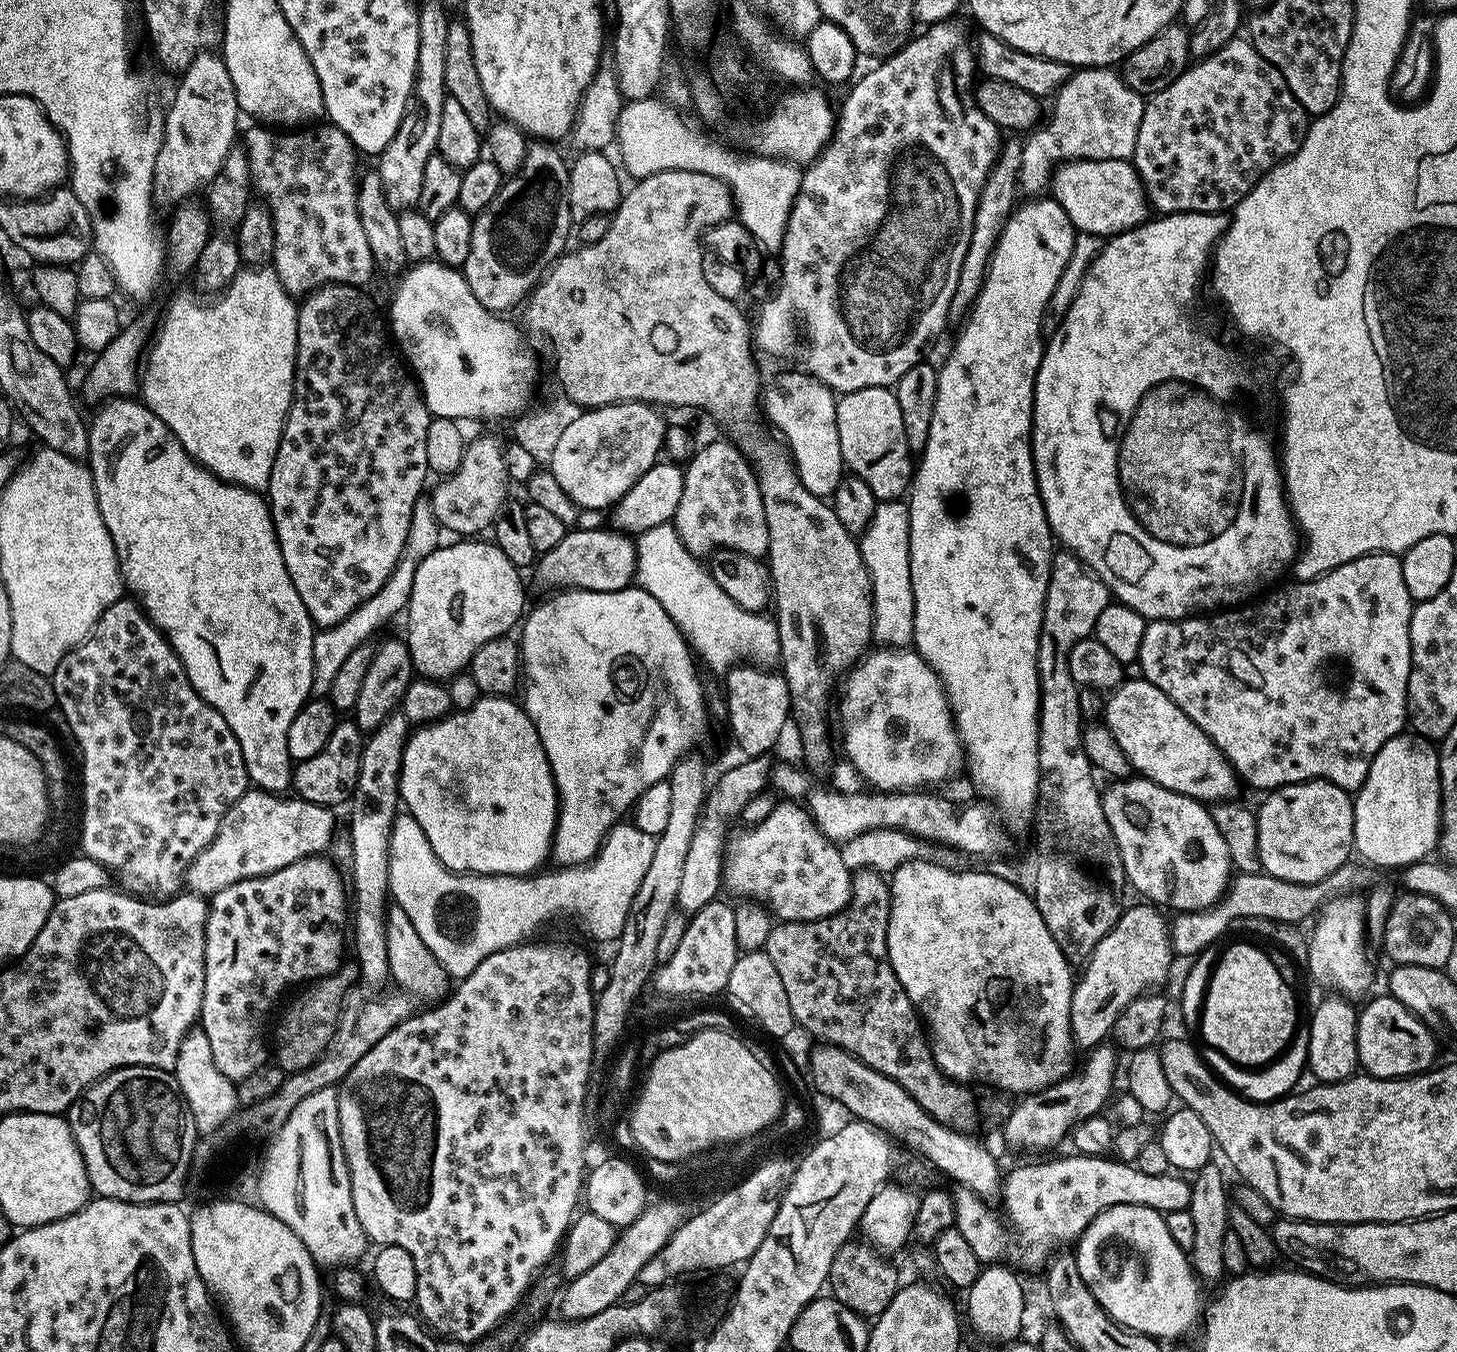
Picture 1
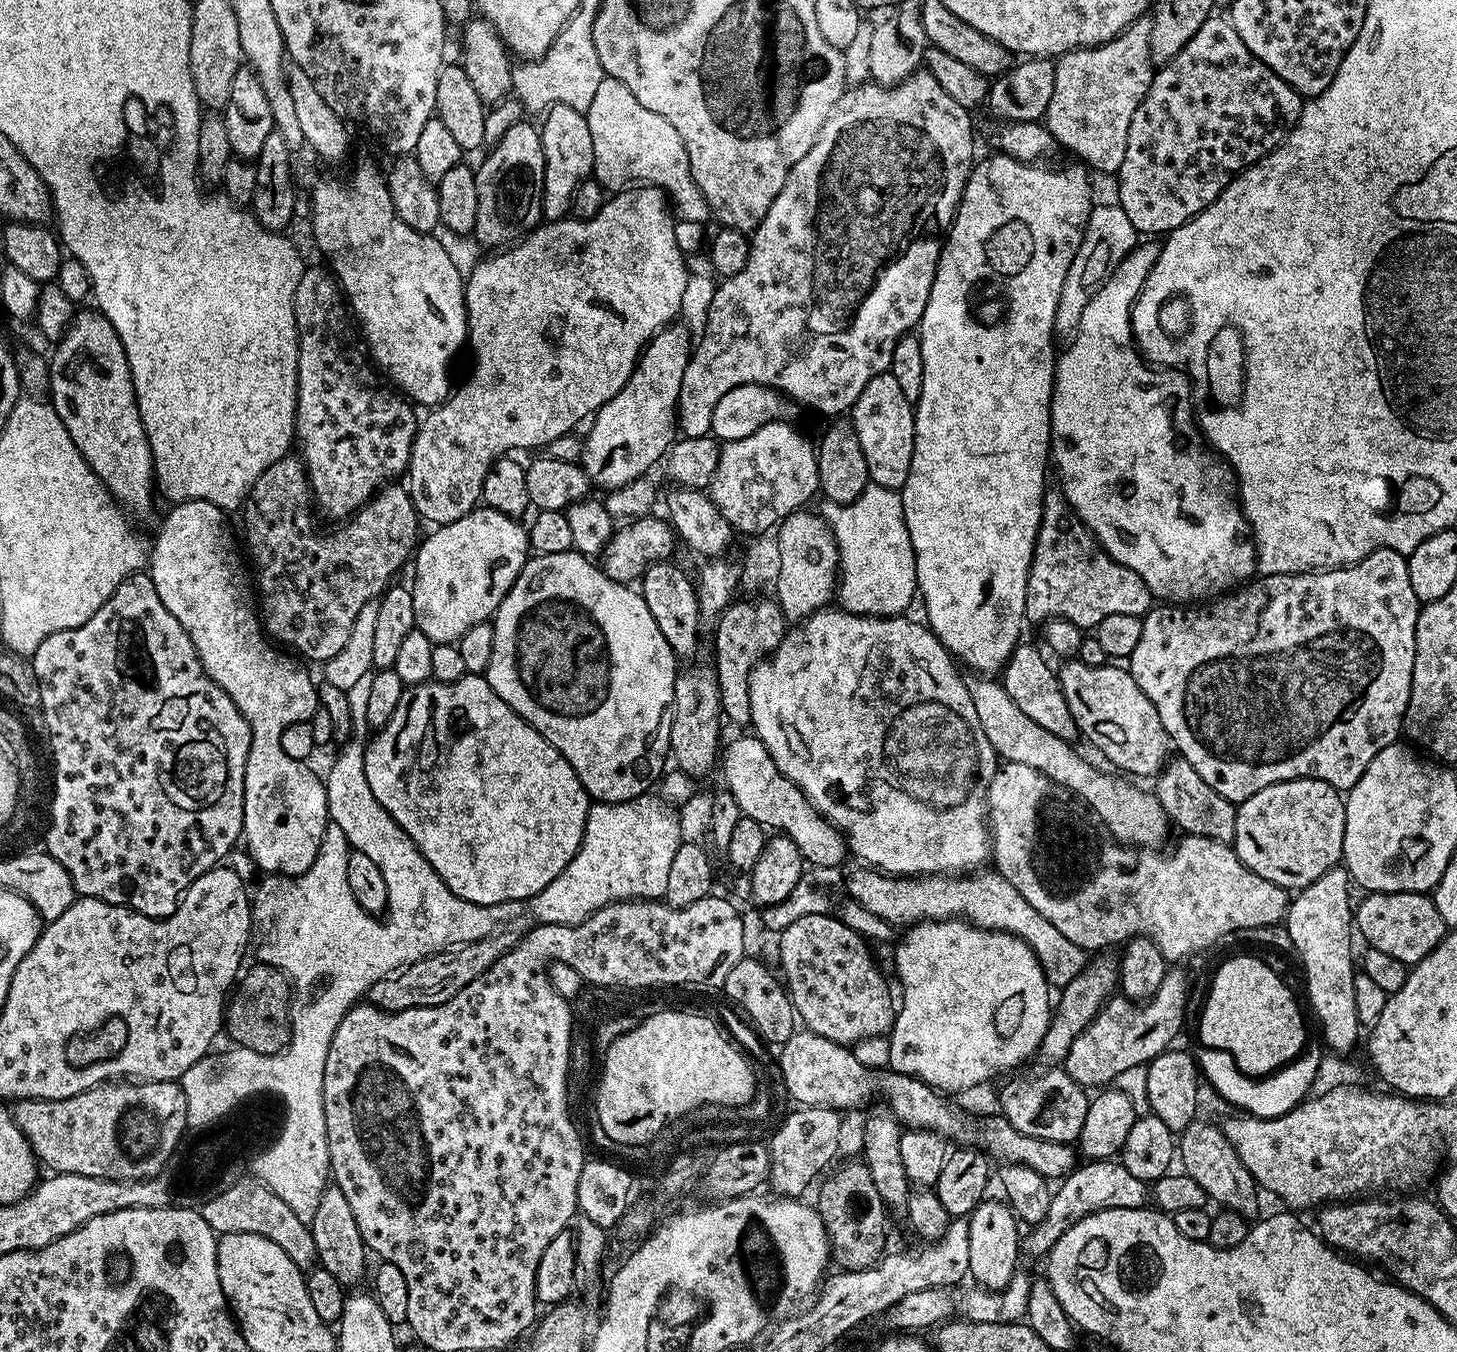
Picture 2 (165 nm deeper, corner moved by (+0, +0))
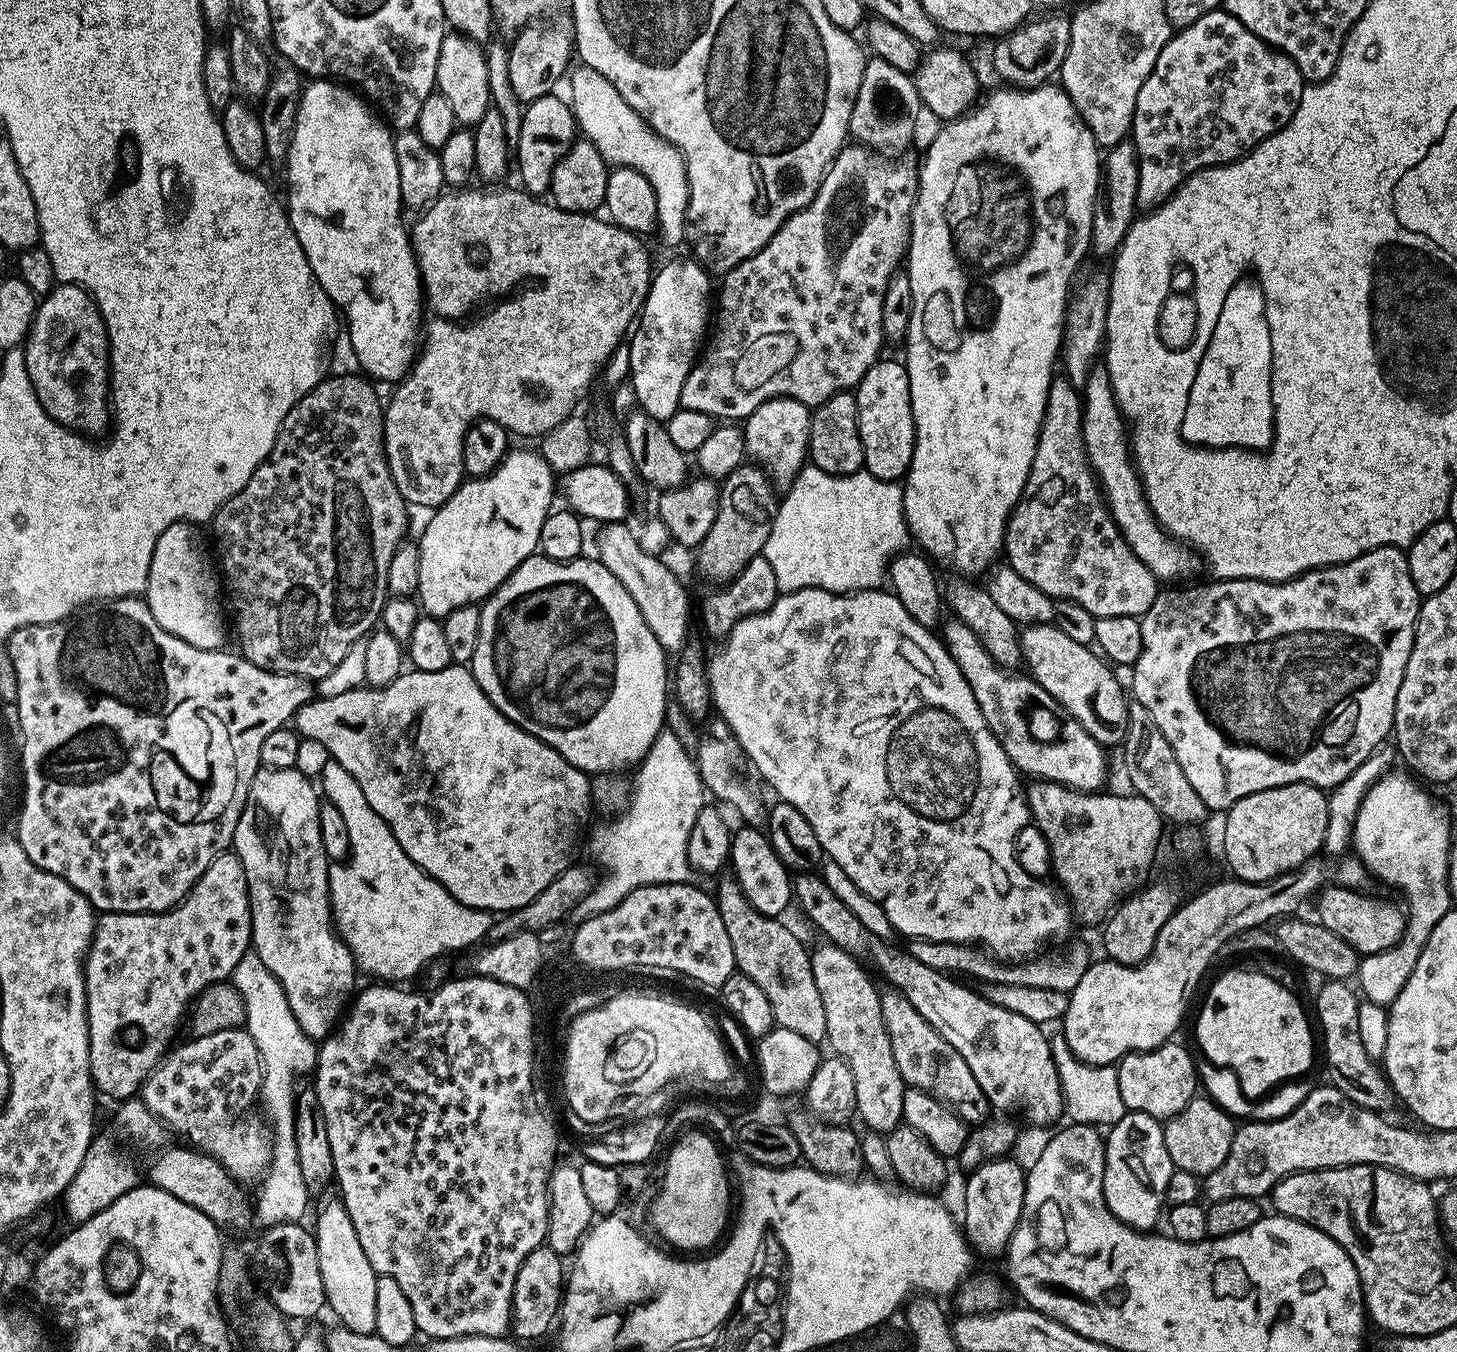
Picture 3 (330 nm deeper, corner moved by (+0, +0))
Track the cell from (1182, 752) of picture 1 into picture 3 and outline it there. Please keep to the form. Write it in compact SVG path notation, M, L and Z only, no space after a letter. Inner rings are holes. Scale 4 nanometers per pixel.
M1055 623L1029 624L1019 633L1018 639L1023 663L1025 665L1028 663L1027 671L1032 679L1037 680L1069 714L1078 718L1078 722L1082 722L1082 726L1086 730L1086 734L1090 734L1090 738L1094 738L1101 746L1119 745L1123 741L1124 731L1128 725L1130 700L1126 695L1125 685L1123 688L1119 678L1111 672L1113 669L1091 647L1074 642L1069 635L1057 628Z

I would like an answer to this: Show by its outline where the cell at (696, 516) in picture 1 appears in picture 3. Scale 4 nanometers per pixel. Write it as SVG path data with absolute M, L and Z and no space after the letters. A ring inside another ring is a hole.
M789 396L767 400L743 421L744 451L768 473L769 480L777 489L789 488L809 459L808 439L811 425L812 412L809 405Z

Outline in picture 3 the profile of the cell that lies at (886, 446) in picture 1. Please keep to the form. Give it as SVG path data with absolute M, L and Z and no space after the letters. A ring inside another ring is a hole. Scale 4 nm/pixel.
M881 358L866 370L854 389L858 414L858 430L862 438L864 468L879 480L899 481L912 461L916 445L916 427L910 398L908 369L896 360Z

